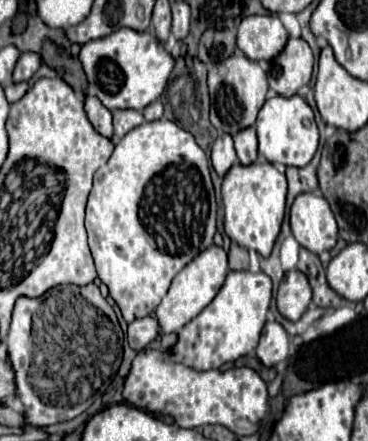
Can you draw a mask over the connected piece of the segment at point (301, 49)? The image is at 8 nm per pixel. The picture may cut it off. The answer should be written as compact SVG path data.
M289 39L285 49L271 61L269 87L277 95L297 95L297 91L311 81L314 55L303 39Z

